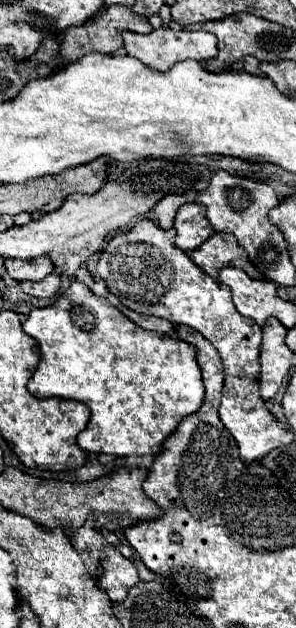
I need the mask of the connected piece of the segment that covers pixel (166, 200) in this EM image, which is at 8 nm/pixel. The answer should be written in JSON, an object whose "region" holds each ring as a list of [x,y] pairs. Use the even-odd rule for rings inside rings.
{"region":[[[189,191],[189,193],[183,193],[183,195],[167,195],[163,197],[155,207],[153,207],[153,215],[155,215],[155,221],[161,229],[171,229],[173,227],[173,221],[175,221],[175,213],[177,209],[183,205],[183,203],[189,203],[189,201],[195,201],[195,191]]]}

